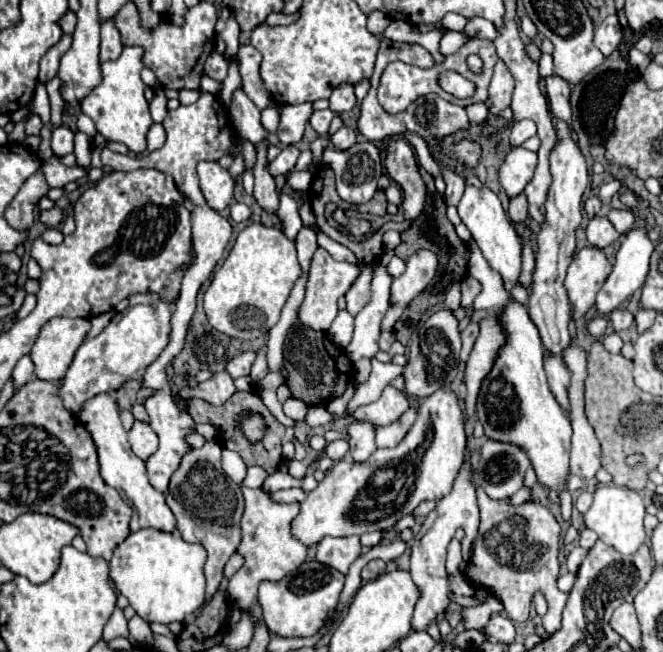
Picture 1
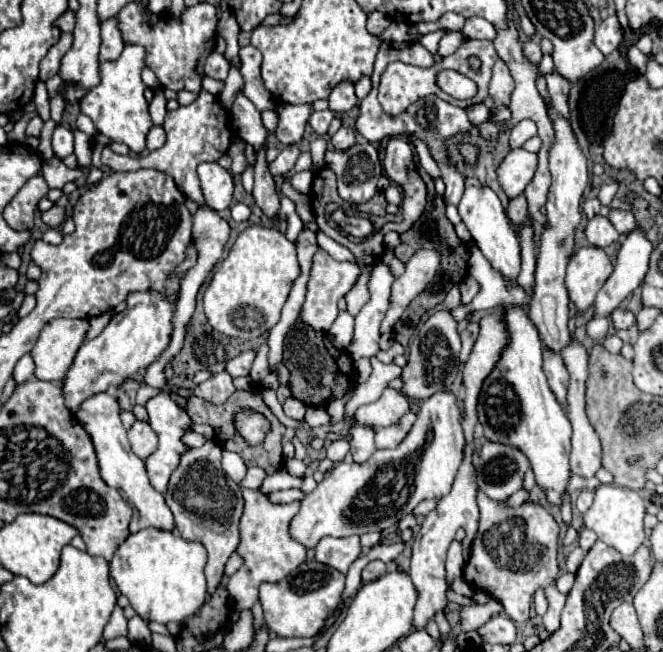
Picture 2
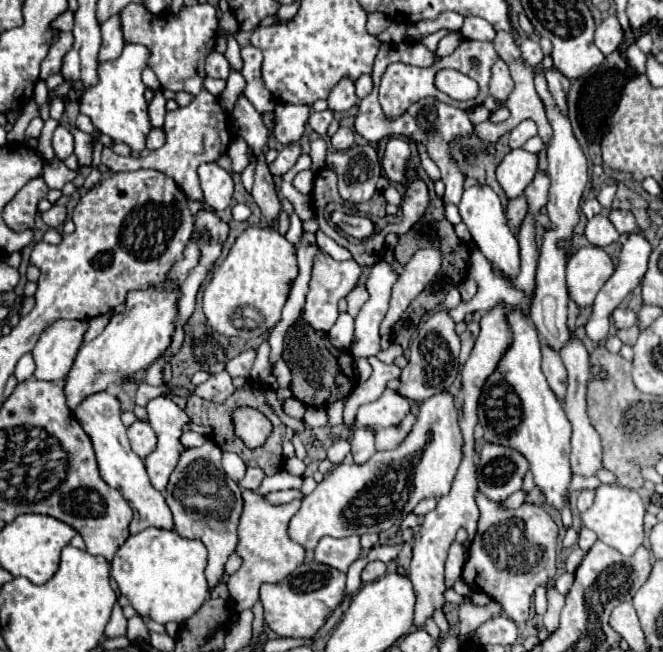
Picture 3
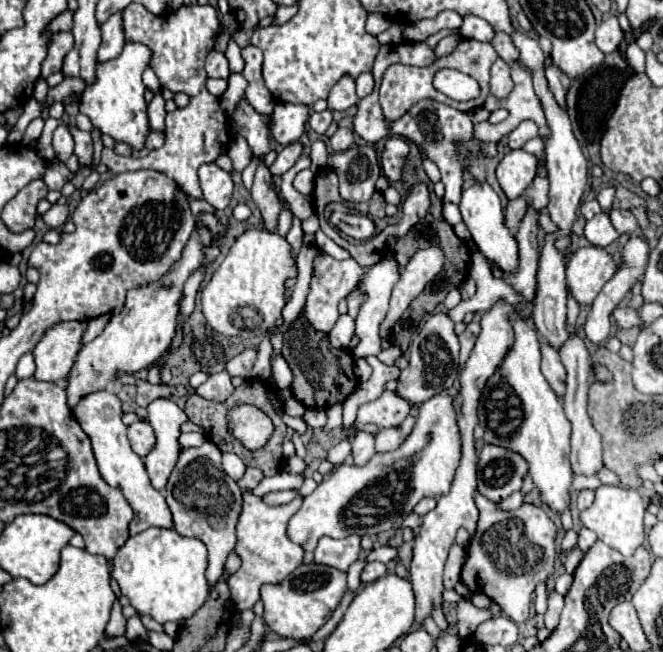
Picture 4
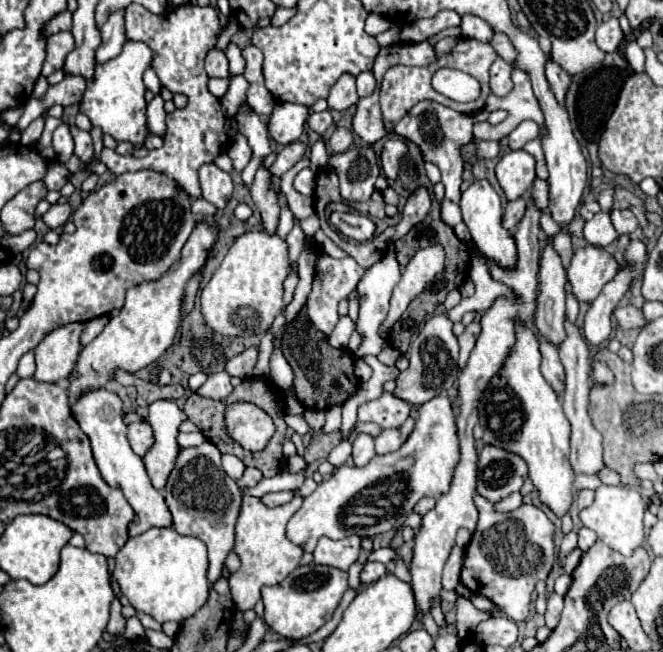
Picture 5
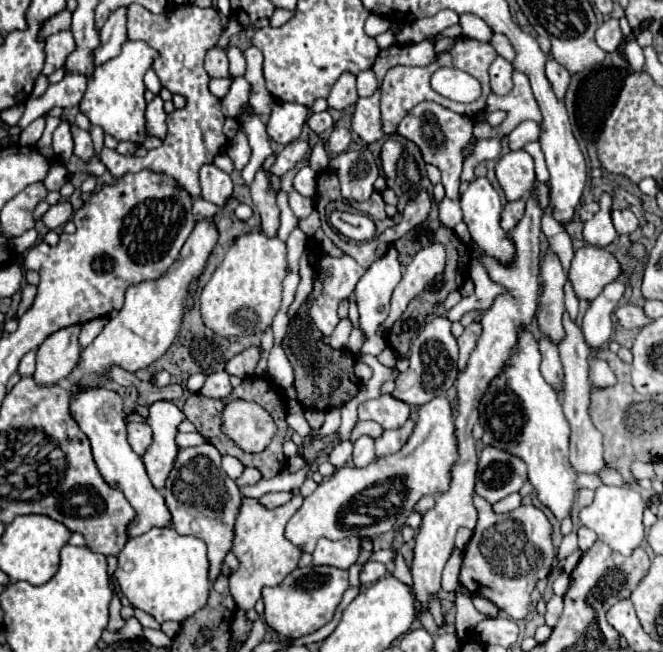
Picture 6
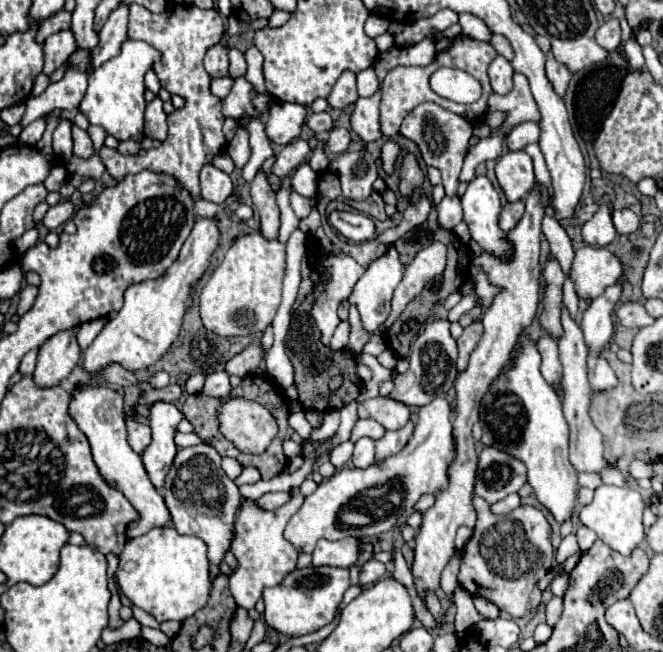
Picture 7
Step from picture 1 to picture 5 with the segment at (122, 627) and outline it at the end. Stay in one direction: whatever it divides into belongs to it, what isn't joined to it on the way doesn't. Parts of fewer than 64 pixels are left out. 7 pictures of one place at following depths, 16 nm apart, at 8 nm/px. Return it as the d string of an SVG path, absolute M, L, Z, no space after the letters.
M114 598L112 604L110 604L110 622L108 622L108 628L106 628L112 634L120 634L122 628L124 628L124 624L126 624L126 620L120 616L120 608L122 608L120 600Z

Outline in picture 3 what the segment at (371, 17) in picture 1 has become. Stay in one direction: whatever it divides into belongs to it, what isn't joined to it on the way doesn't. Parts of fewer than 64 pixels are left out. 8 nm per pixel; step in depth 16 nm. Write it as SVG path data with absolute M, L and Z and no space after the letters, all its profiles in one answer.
M380 12L368 14L366 30L368 30L372 36L378 36L378 34L380 34L380 32L384 32L388 26L390 26L390 20L388 20L384 14L380 14Z

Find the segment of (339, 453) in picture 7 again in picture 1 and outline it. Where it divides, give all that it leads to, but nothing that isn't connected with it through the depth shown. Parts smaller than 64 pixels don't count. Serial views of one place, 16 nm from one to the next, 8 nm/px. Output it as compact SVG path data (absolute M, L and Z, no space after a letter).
M334 440L334 442L330 442L330 446L326 448L326 456L330 458L330 460L334 460L334 462L338 462L338 460L342 460L346 454L348 454L348 442L346 440Z

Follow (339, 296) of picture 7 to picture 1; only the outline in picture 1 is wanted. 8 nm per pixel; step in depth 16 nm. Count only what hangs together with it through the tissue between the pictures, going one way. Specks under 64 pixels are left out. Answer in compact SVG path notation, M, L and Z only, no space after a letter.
M318 248L312 258L310 278L306 284L306 298L304 298L304 304L300 306L300 312L298 312L300 324L308 324L310 328L318 328L318 330L328 330L338 314L338 306L336 306L338 298L350 290L350 286L354 284L358 274L360 274L360 266L350 264L350 262L338 262L326 250Z

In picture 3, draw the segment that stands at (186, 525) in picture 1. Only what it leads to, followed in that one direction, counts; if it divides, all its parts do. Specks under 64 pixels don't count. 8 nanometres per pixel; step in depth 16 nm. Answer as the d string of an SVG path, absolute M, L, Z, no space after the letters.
M206 440L200 448L186 448L180 454L178 466L174 468L164 498L174 514L174 528L184 538L196 538L208 548L206 580L210 590L220 582L224 564L236 548L236 526L242 512L242 492L238 484L226 476L220 466L222 452L212 440Z

